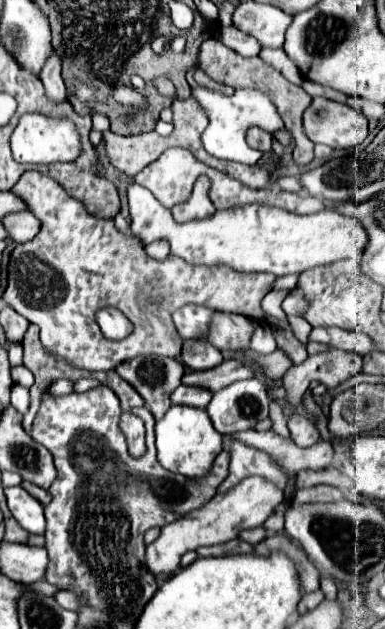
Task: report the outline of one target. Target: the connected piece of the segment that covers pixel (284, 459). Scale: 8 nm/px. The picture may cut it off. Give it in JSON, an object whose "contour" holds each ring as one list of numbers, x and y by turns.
{"contour":[[272,429,260,431,260,433,258,431,230,433,228,437,234,441,240,441,244,445,256,447,260,451,266,451,286,471,292,471,294,475,304,469,320,471,320,469,330,467,330,463,332,463,332,445,328,441,318,441,312,447,298,447,292,439,280,437]]}

